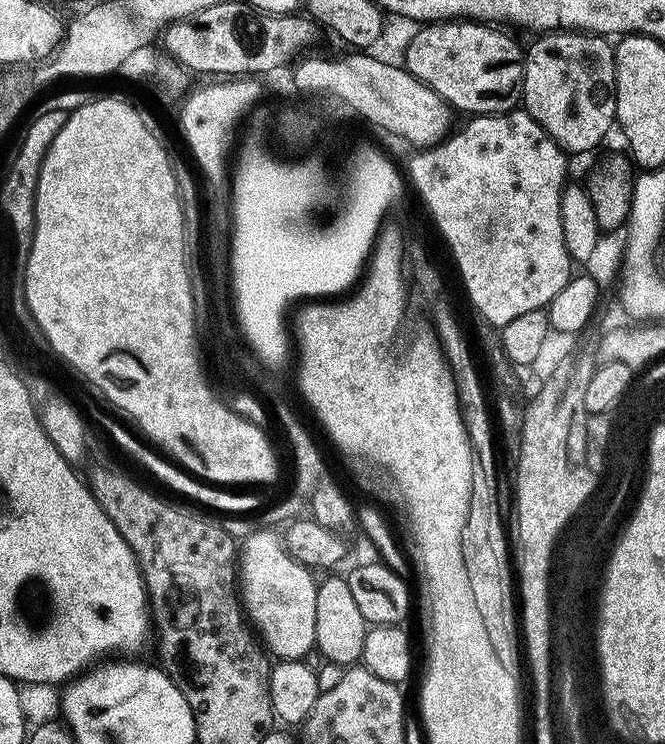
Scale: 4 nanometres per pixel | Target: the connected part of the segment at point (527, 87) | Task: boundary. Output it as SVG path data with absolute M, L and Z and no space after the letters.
M548 34L526 52L523 107L565 152L592 152L617 127L616 50L605 37L591 34Z

